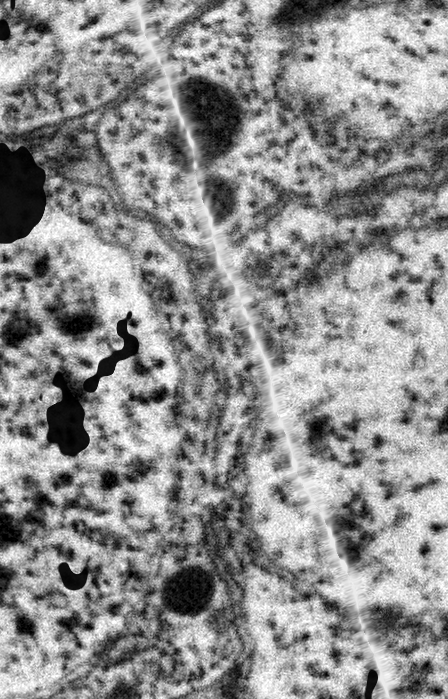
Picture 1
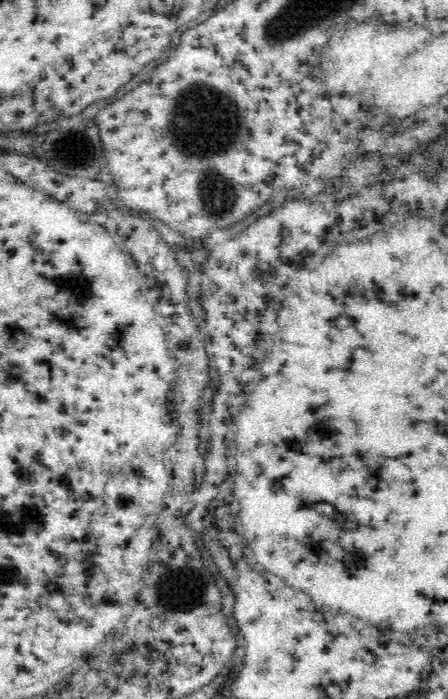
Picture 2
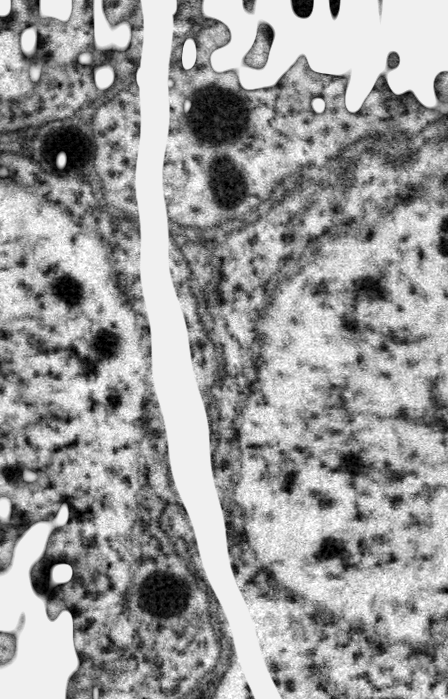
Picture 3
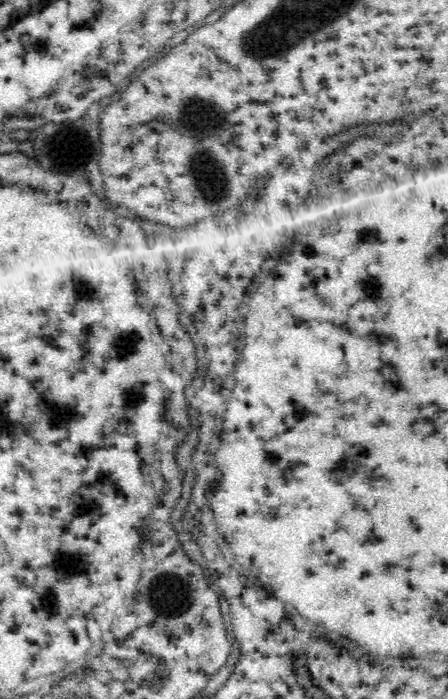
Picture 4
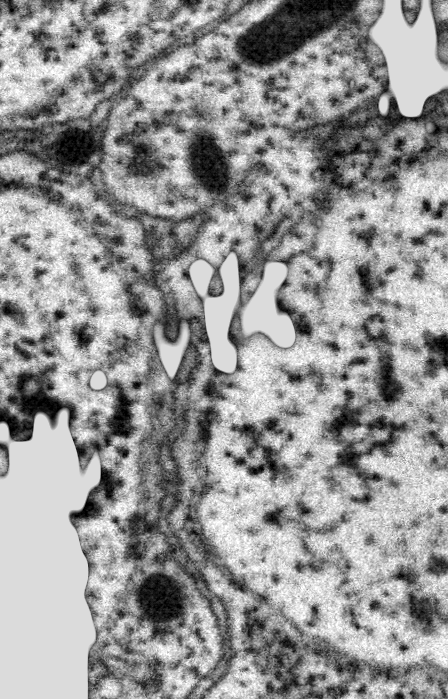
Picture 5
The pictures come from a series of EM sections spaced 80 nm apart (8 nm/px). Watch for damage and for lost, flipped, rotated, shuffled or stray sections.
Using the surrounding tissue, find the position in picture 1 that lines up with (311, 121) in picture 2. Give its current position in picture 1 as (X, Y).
(309, 116)

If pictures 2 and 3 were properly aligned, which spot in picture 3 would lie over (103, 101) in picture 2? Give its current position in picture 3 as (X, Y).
(94, 102)

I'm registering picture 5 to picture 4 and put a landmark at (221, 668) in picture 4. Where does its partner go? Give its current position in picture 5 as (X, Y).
(217, 669)

